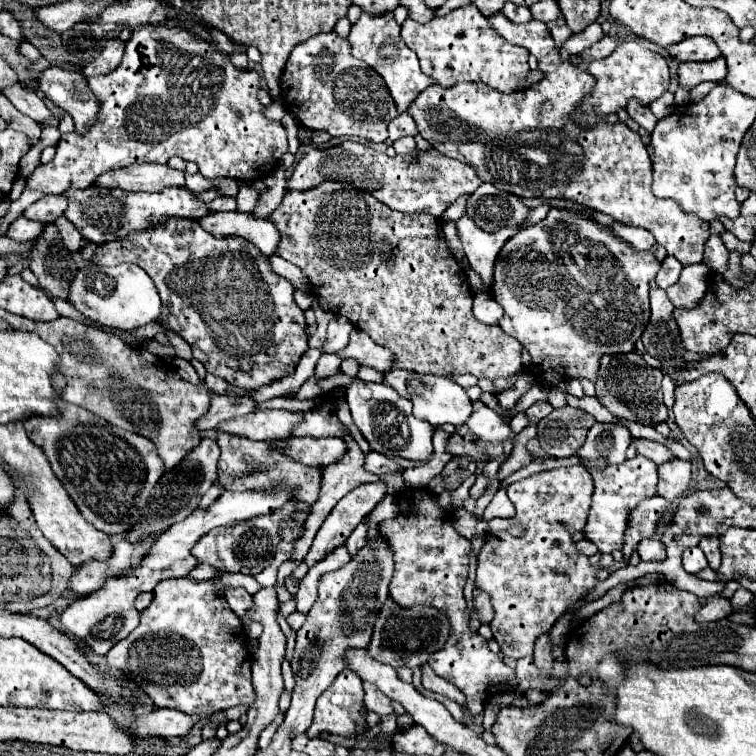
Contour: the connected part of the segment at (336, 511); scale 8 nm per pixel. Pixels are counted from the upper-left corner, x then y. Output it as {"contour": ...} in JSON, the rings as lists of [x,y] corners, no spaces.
{"contour":[[[377,479],[377,481],[373,481],[373,483],[363,483],[363,485],[355,487],[353,491],[349,491],[349,493],[333,507],[333,511],[327,515],[327,519],[323,521],[323,525],[321,525],[321,529],[317,531],[315,541],[313,541],[307,557],[305,557],[305,563],[311,567],[311,565],[315,565],[317,561],[321,561],[325,555],[329,555],[335,547],[343,545],[343,543],[347,541],[347,537],[353,533],[353,529],[355,529],[355,527],[363,521],[363,517],[381,501],[381,497],[383,497],[385,493],[387,493],[387,483],[385,483],[383,479]]]}

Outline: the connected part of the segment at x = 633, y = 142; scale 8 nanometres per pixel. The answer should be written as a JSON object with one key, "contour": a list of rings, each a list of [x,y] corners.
{"contour":[[[497,11],[497,15],[489,15],[487,21],[501,37],[505,37],[505,41],[521,45],[531,55],[535,55],[539,61],[539,69],[545,73],[545,77],[531,89],[515,93],[499,93],[491,87],[485,87],[485,83],[457,83],[447,89],[441,85],[429,85],[405,111],[417,123],[419,135],[433,143],[443,155],[471,165],[483,181],[497,185],[497,189],[501,191],[509,191],[519,197],[571,199],[589,209],[607,213],[615,221],[651,231],[655,241],[663,245],[669,255],[679,259],[681,265],[701,263],[703,245],[709,237],[709,223],[687,215],[675,201],[659,199],[651,193],[651,161],[647,155],[647,147],[641,141],[641,135],[619,121],[615,125],[609,125],[603,119],[597,127],[583,131],[569,119],[569,113],[575,111],[581,99],[593,89],[595,79],[587,71],[581,71],[559,57],[559,49],[555,47],[545,23],[513,23],[503,15],[503,11]]]}

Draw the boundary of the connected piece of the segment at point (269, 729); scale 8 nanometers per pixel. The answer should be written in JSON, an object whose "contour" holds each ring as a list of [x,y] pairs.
{"contour":[[[279,712],[279,715],[275,717],[275,719],[272,721],[271,724],[269,724],[262,732],[258,740],[258,748],[263,750],[266,749],[276,733],[278,727],[281,725],[281,723],[284,721],[285,713]]]}

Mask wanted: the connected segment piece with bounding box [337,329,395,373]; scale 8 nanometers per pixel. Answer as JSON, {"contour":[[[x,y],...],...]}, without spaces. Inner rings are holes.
{"contour":[[[359,329],[351,331],[351,341],[345,349],[341,349],[337,353],[339,357],[353,357],[357,359],[361,365],[367,365],[379,373],[389,373],[393,369],[395,363],[395,355],[393,351],[379,347],[377,343],[371,341],[371,337]]]}

